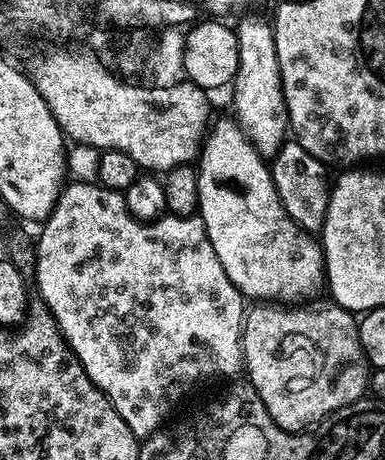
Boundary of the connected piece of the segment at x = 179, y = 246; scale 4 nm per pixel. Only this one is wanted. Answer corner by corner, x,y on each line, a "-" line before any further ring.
72,182
61,191
52,213
43,221
40,241
34,244
34,273
36,272
36,288
40,291
39,299
52,311
64,341
78,358
78,362
86,370
88,377
100,388
100,393
118,410
118,414
130,426
137,438
146,438
157,431
165,423
168,411
176,404
176,399
191,384
199,380
208,380
211,376
232,376
241,371
244,363
244,348
240,345
244,317
246,315
246,297
236,289
234,282
226,278
226,270
222,270
222,262
218,262
218,254
214,254
214,246
210,246
210,238
206,234
206,226
199,215
171,216
165,214
159,220
136,220
128,212
124,202
123,191
105,188
99,182

